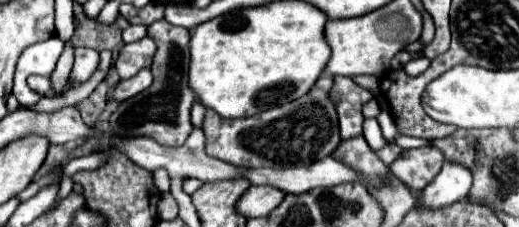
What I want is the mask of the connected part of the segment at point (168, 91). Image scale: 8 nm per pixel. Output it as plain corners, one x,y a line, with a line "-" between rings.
161,19
149,25
149,35
157,43
157,53
151,65
155,79
149,89
145,89
143,93
119,105
119,109
111,115
109,133
121,135
121,137
147,135
147,137
153,137
161,145
181,147
193,129
189,121
189,111
195,97
187,85
189,83
189,47
187,45
189,45
191,33
189,29
173,27
165,19

